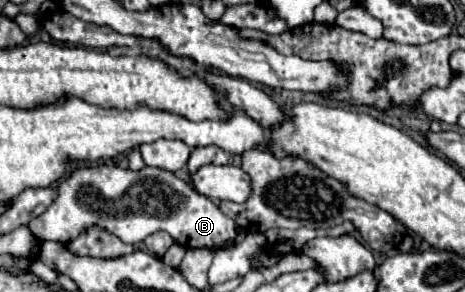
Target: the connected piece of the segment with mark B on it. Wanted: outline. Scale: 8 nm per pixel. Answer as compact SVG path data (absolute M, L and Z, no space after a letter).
M111 164L85 166L59 184L57 200L29 222L39 242L69 242L91 224L99 224L127 244L143 242L153 232L167 232L183 248L217 250L237 236L237 224L221 212L207 196L199 194L177 174L145 166L139 172L121 170Z

